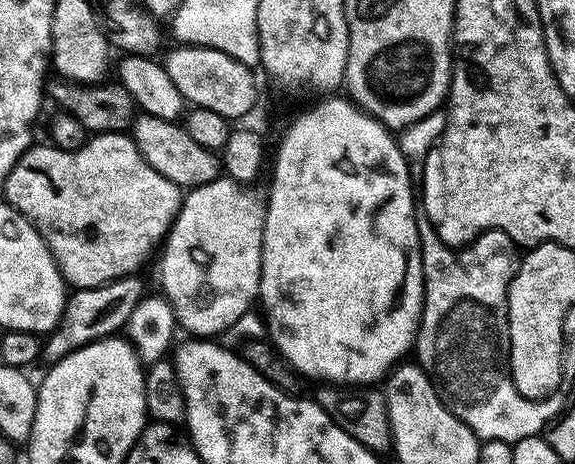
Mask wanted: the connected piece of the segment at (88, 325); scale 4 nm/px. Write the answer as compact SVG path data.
M139 273L127 274L125 278L118 278L114 282L107 282L104 286L95 286L85 290L73 289L68 295L68 302L60 317L60 323L55 330L47 335L42 346L42 358L51 364L70 356L78 348L90 345L103 338L119 335L127 327L130 312L138 308L138 304L146 296L144 282Z

